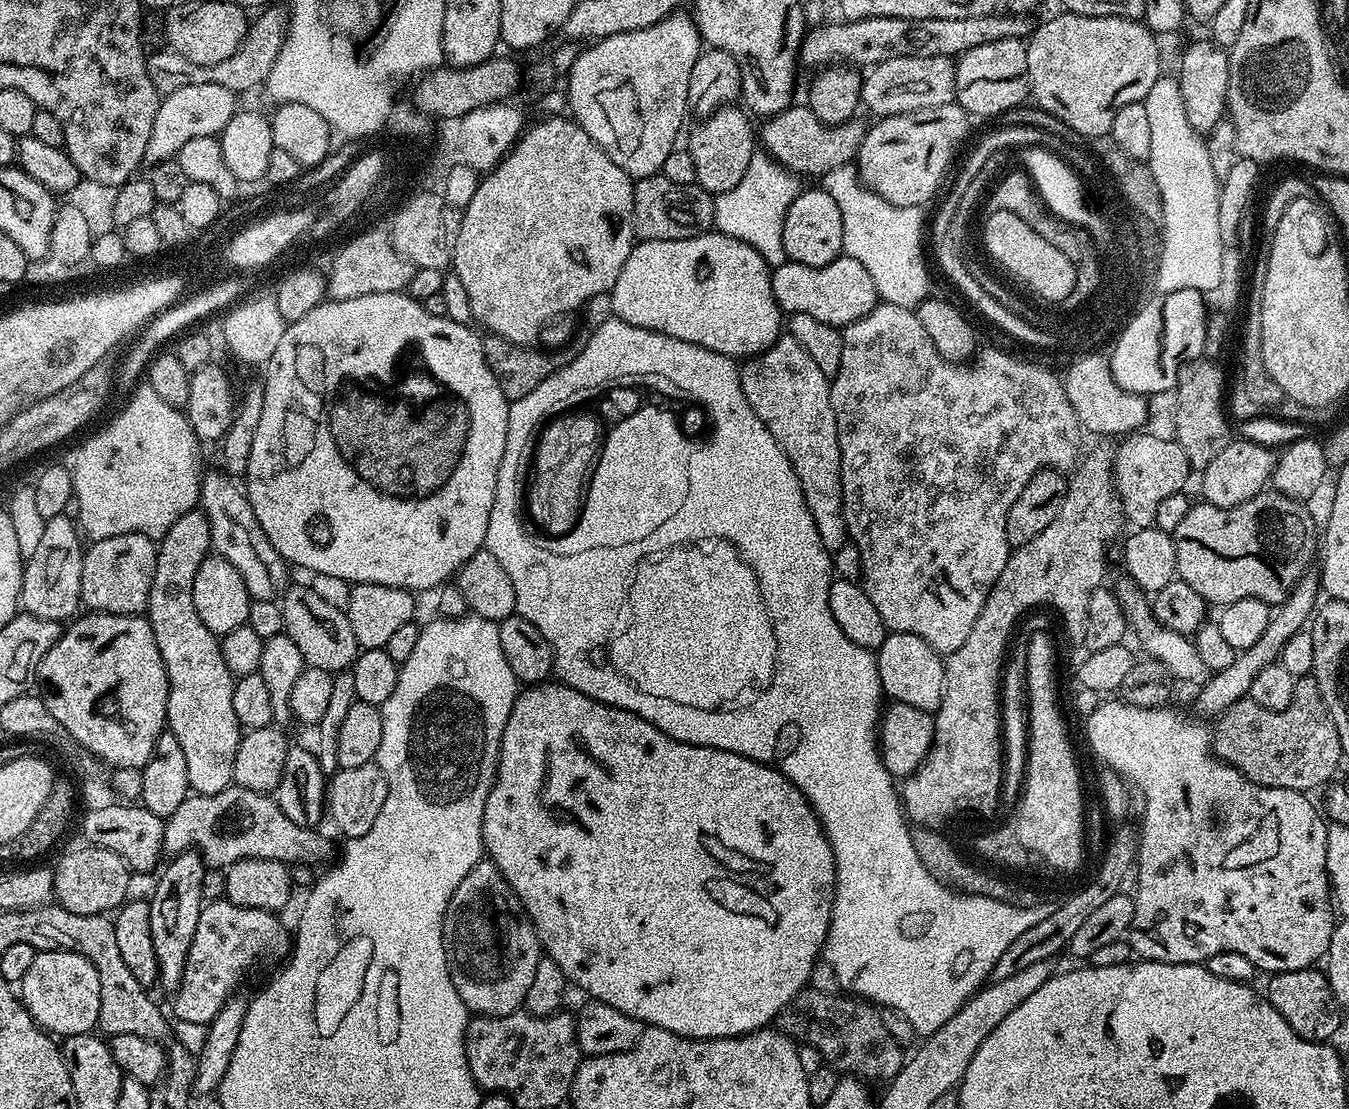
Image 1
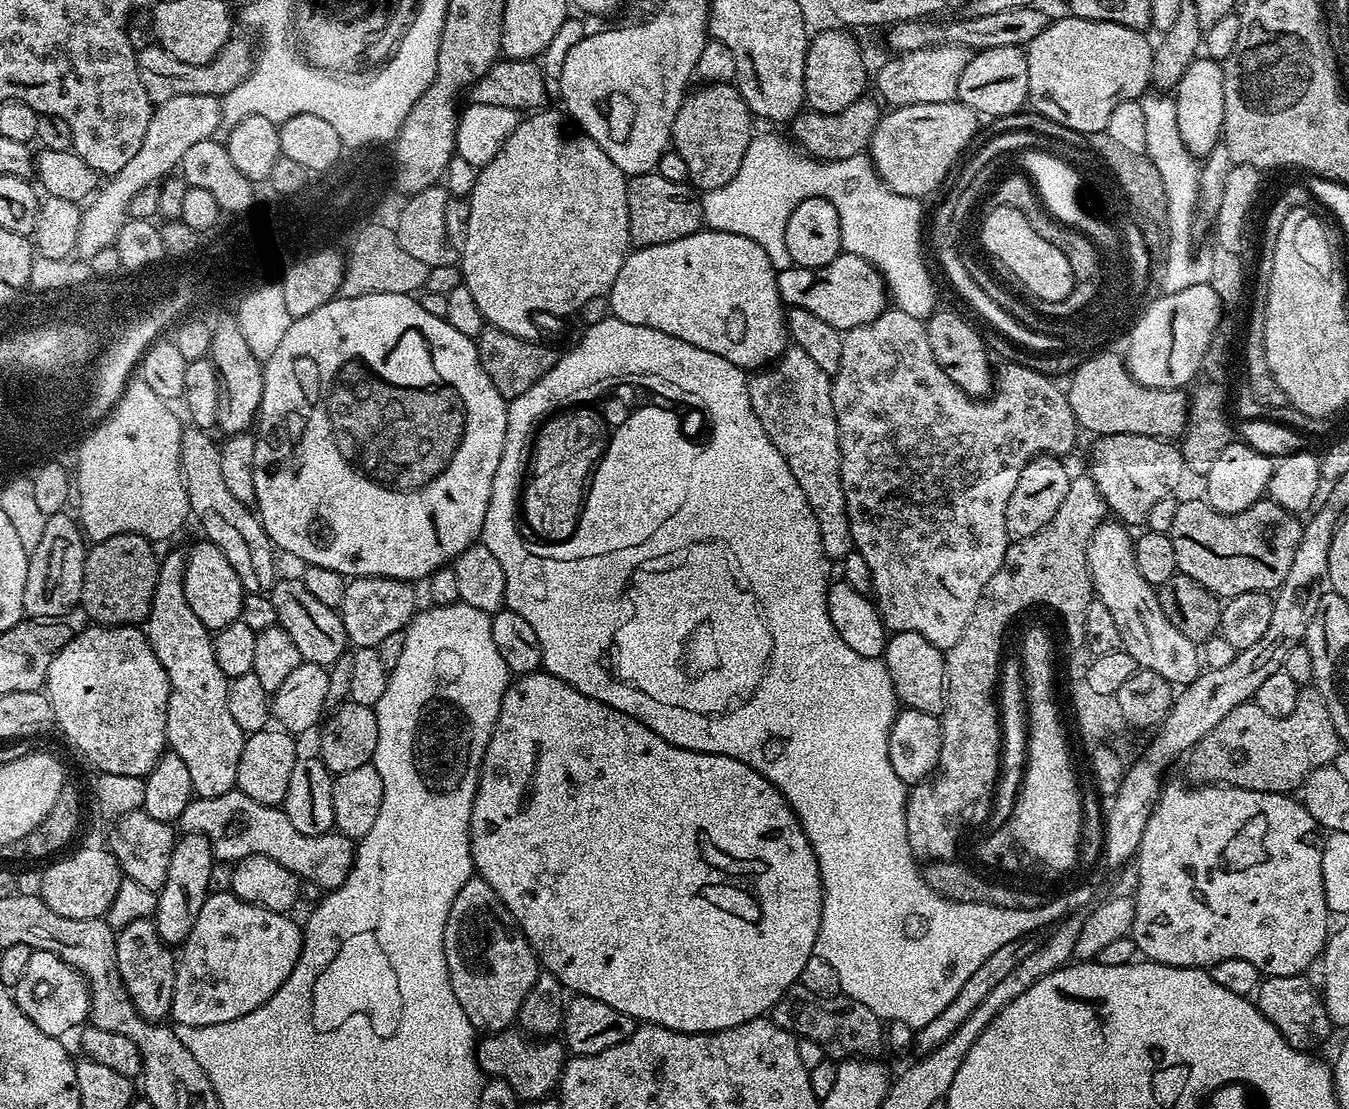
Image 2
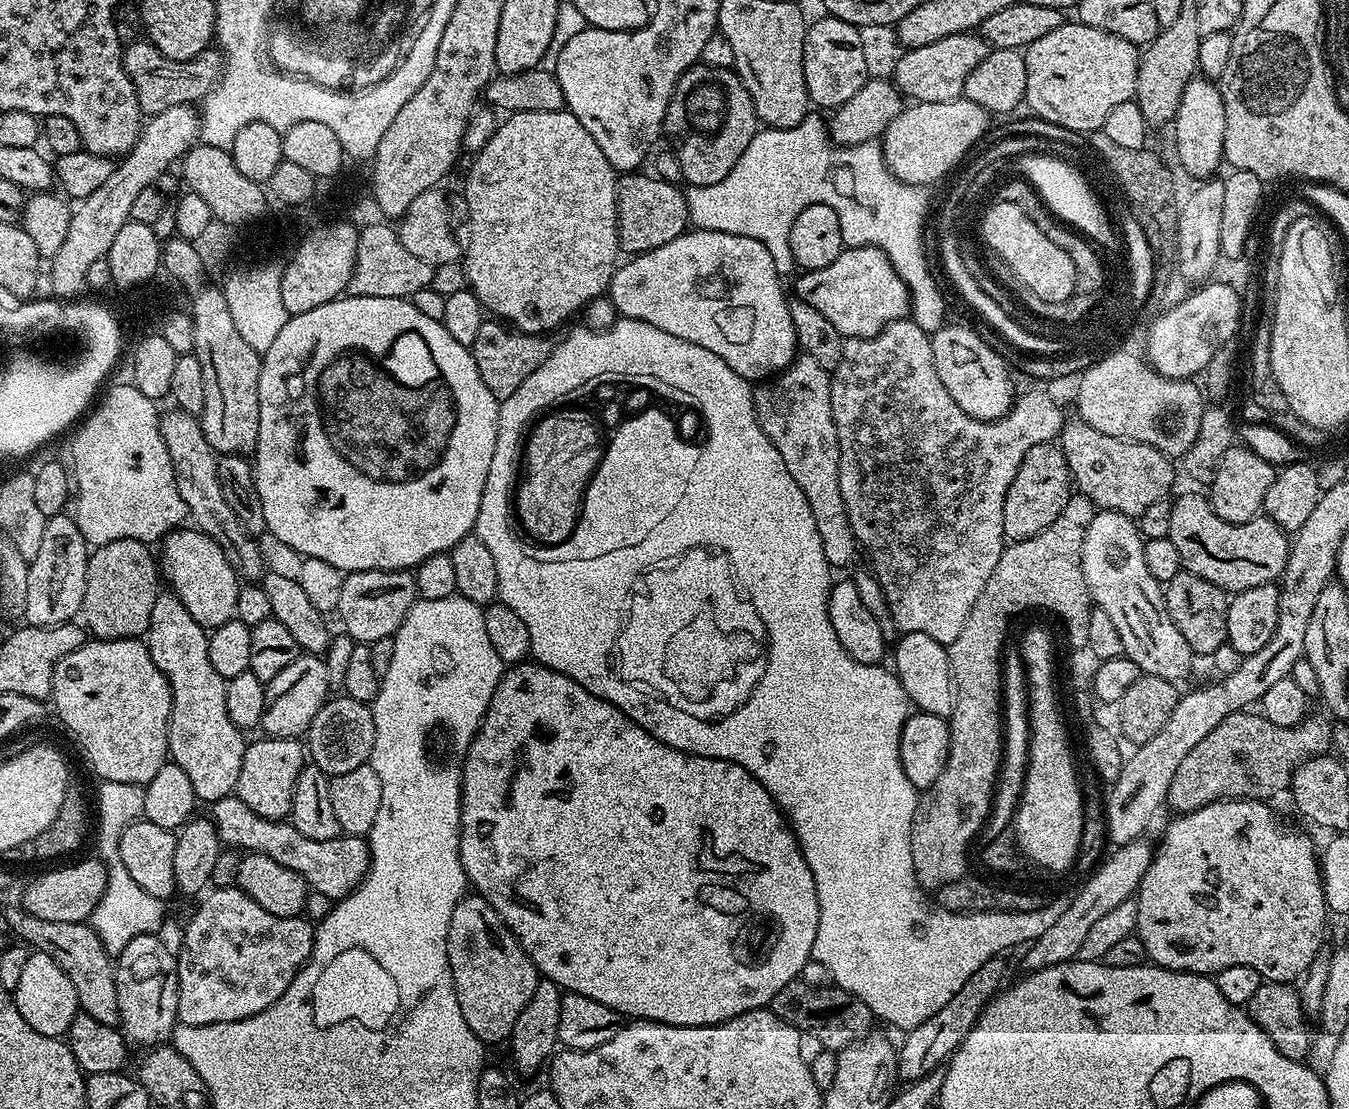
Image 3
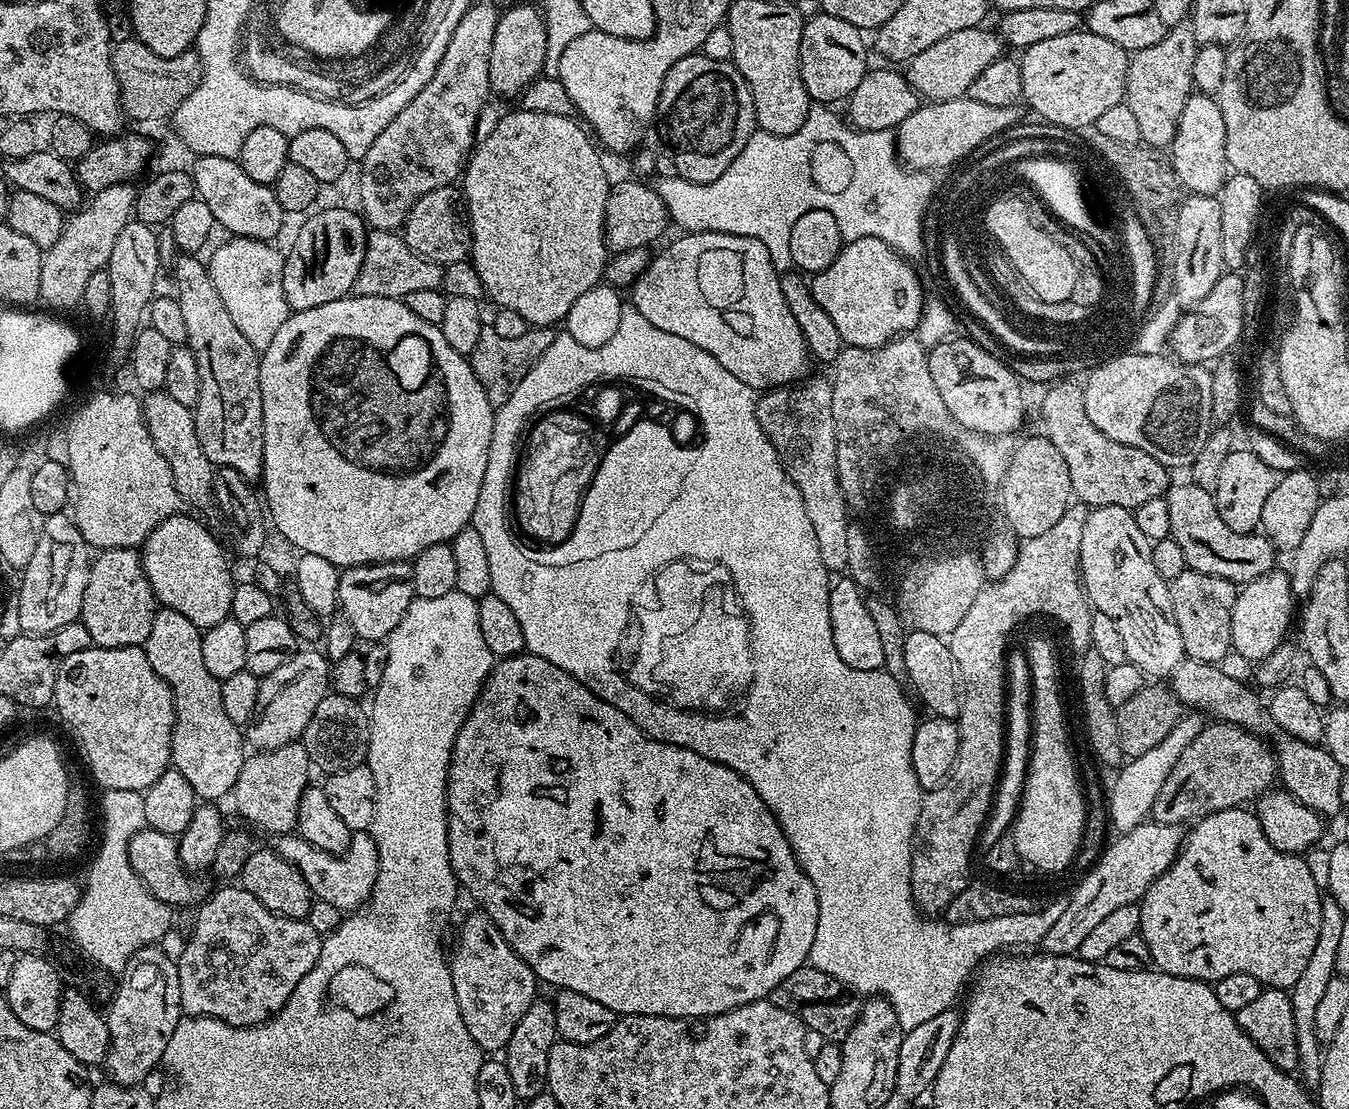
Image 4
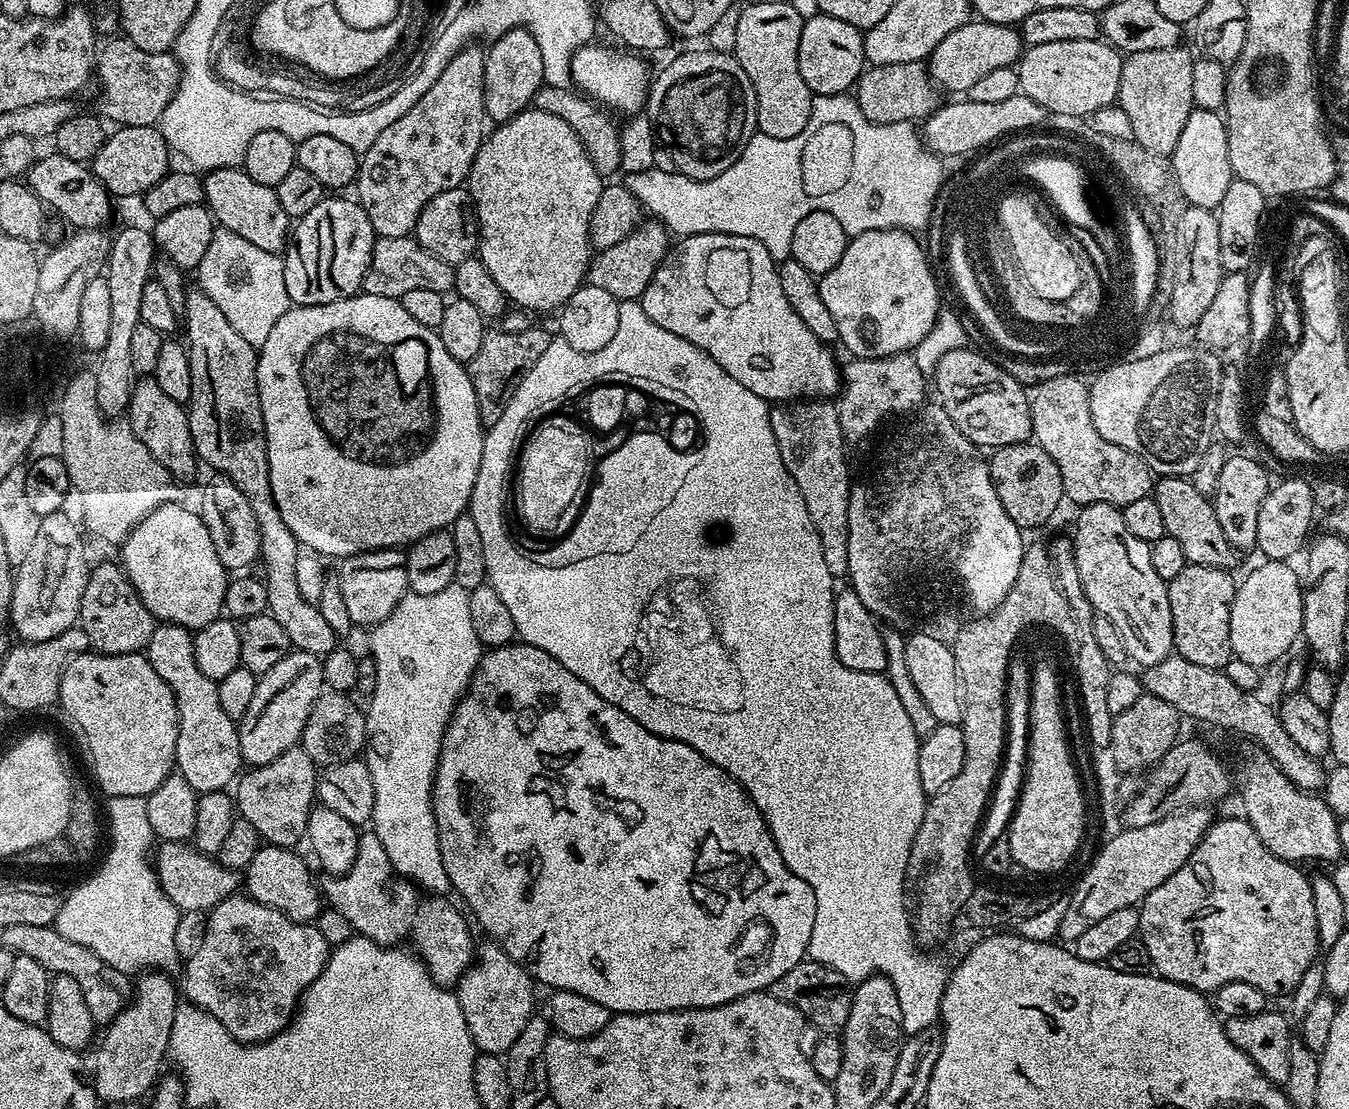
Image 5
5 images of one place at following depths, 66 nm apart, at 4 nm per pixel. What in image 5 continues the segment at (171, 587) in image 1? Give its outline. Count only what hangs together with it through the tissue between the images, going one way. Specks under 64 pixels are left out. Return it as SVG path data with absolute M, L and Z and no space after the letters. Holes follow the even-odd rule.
M157 623L152 640L149 642L146 655L150 666L158 670L158 678L170 686L174 694L174 702L178 710L178 742L176 743L175 771L197 794L202 792L225 791L241 775L242 761L240 758L240 730L237 721L225 714L218 699L218 683L215 680L206 678L202 670L198 670L198 662L194 662L193 633L189 629L177 624Z

